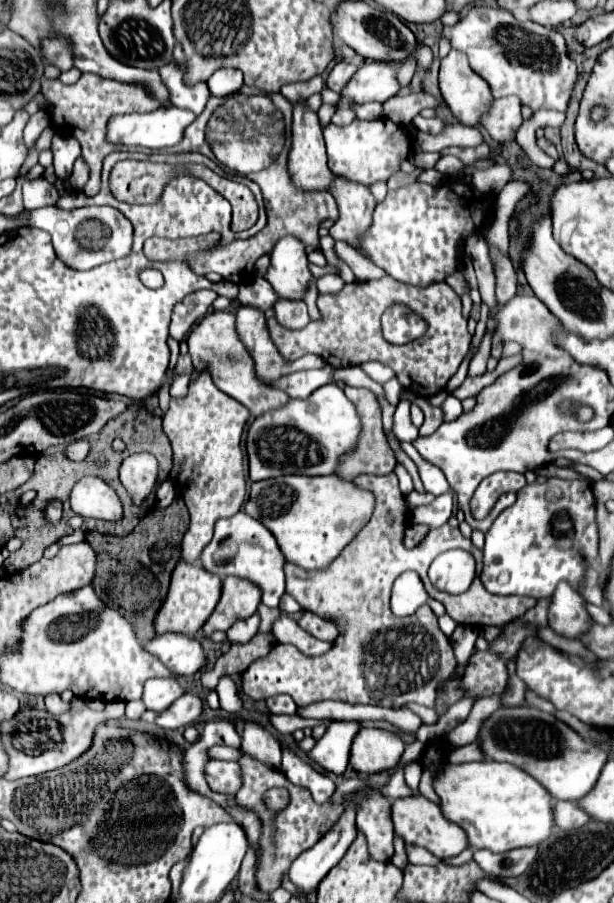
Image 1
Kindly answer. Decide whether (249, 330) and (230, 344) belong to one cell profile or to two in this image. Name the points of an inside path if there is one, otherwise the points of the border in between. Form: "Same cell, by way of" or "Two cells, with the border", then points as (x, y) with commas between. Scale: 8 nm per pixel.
Two cells, with the border (234, 312), (236, 314), (238, 334), (245, 347), (249, 350), (249, 353), (253, 356), (258, 378), (271, 384)

